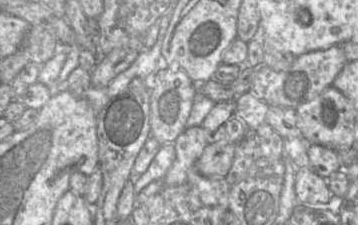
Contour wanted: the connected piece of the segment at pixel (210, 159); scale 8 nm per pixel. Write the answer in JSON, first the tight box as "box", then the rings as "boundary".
{"box":[196,143,236,178],"boundary":[[[236,143],[208,144],[196,162],[196,170],[207,178],[225,178],[235,153]]]}

